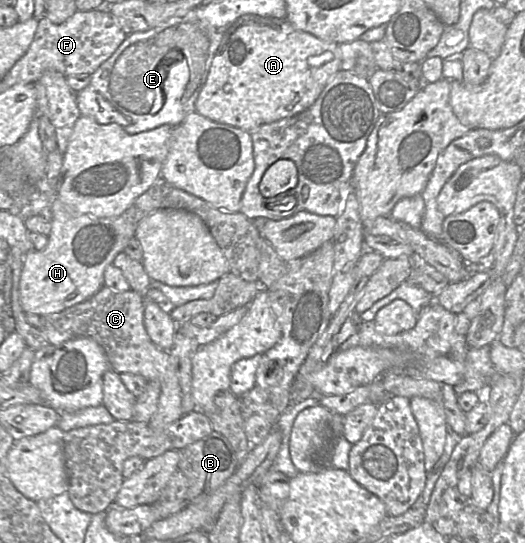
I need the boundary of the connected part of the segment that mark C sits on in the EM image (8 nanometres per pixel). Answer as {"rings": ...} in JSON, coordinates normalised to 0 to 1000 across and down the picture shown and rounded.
{"rings":[[[196,525],[162,554],[76,587],[74,610],[101,637],[147,622],[181,628],[198,646],[208,678],[229,689],[255,689],[280,702],[305,707],[305,731],[297,761],[282,783],[299,792],[339,775],[347,766],[347,720],[337,689],[326,670],[322,648],[303,643],[286,624],[274,600],[276,549],[251,532],[219,536]]]}

